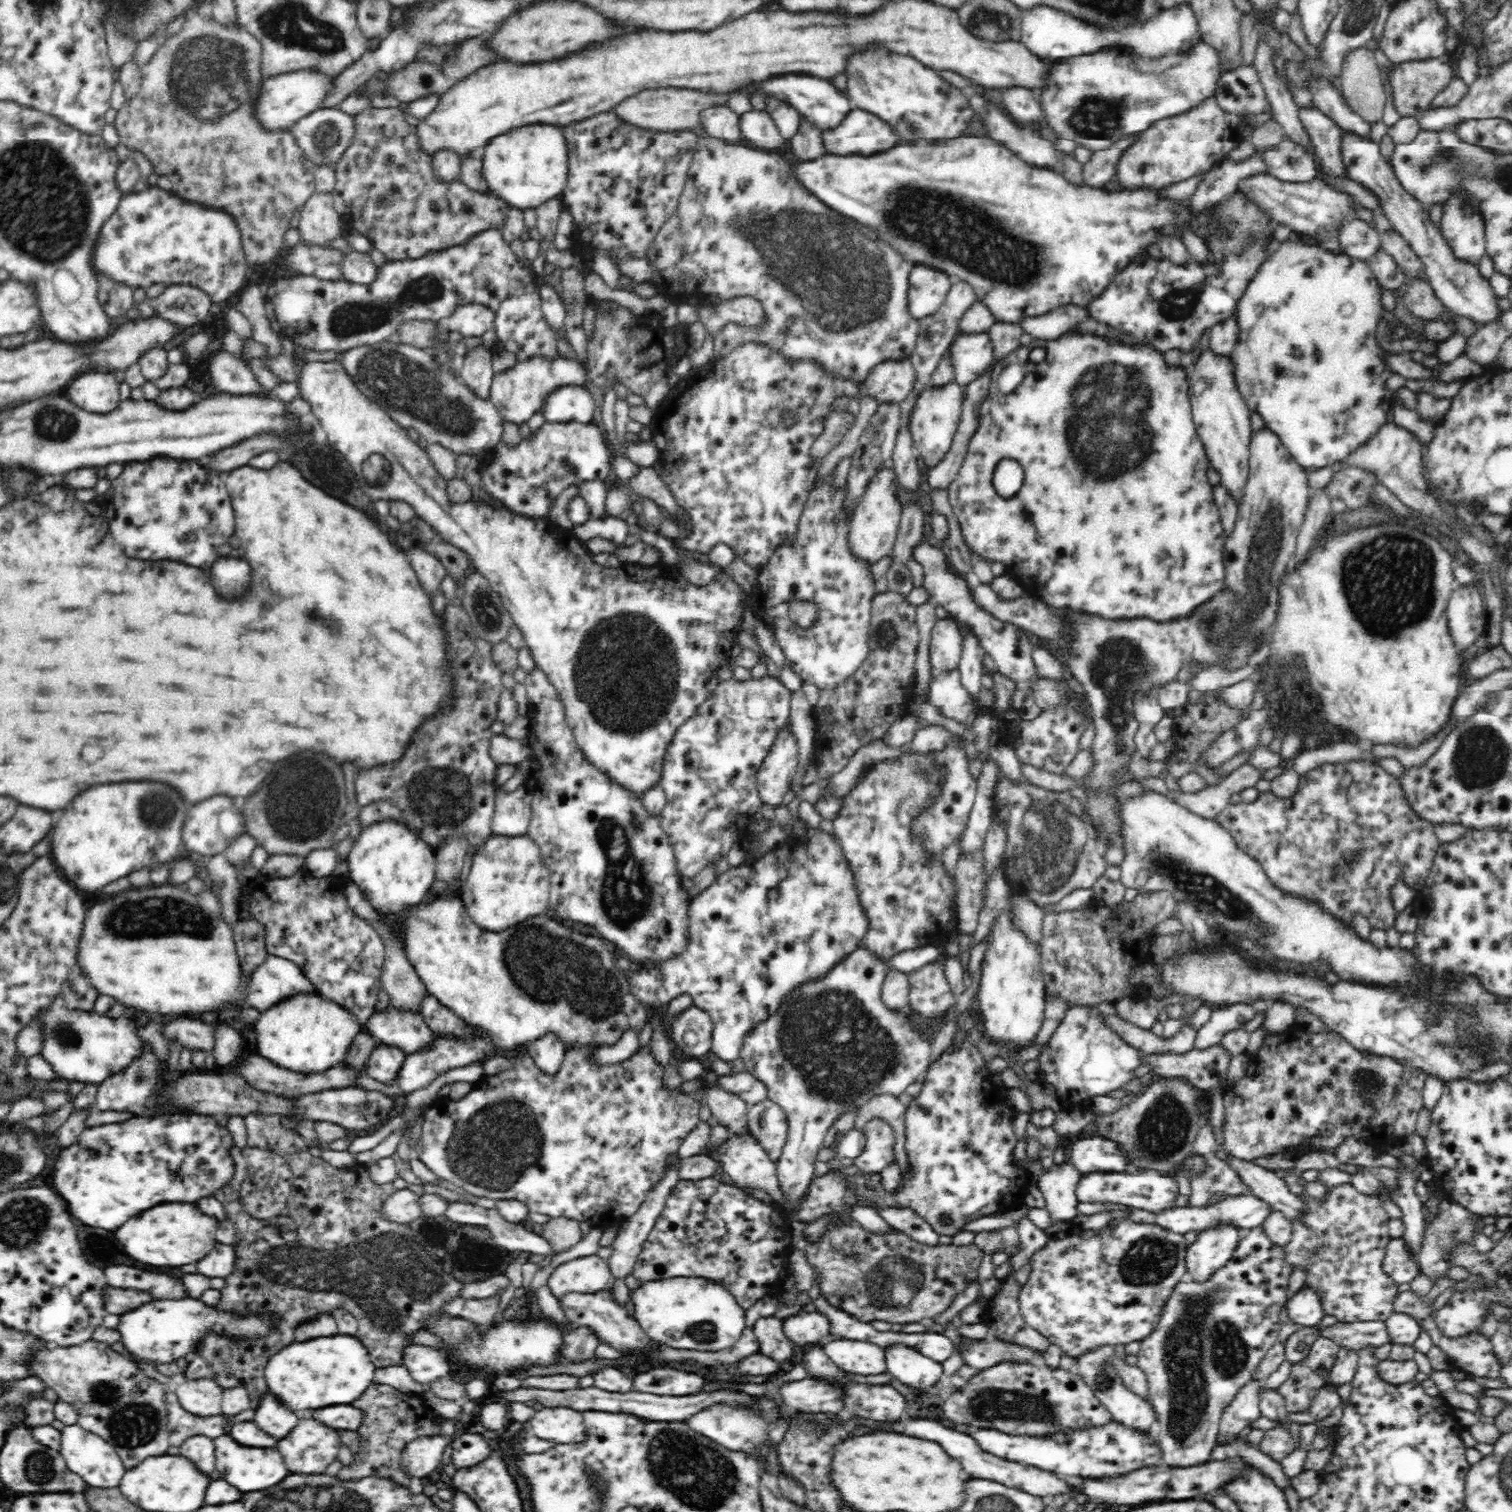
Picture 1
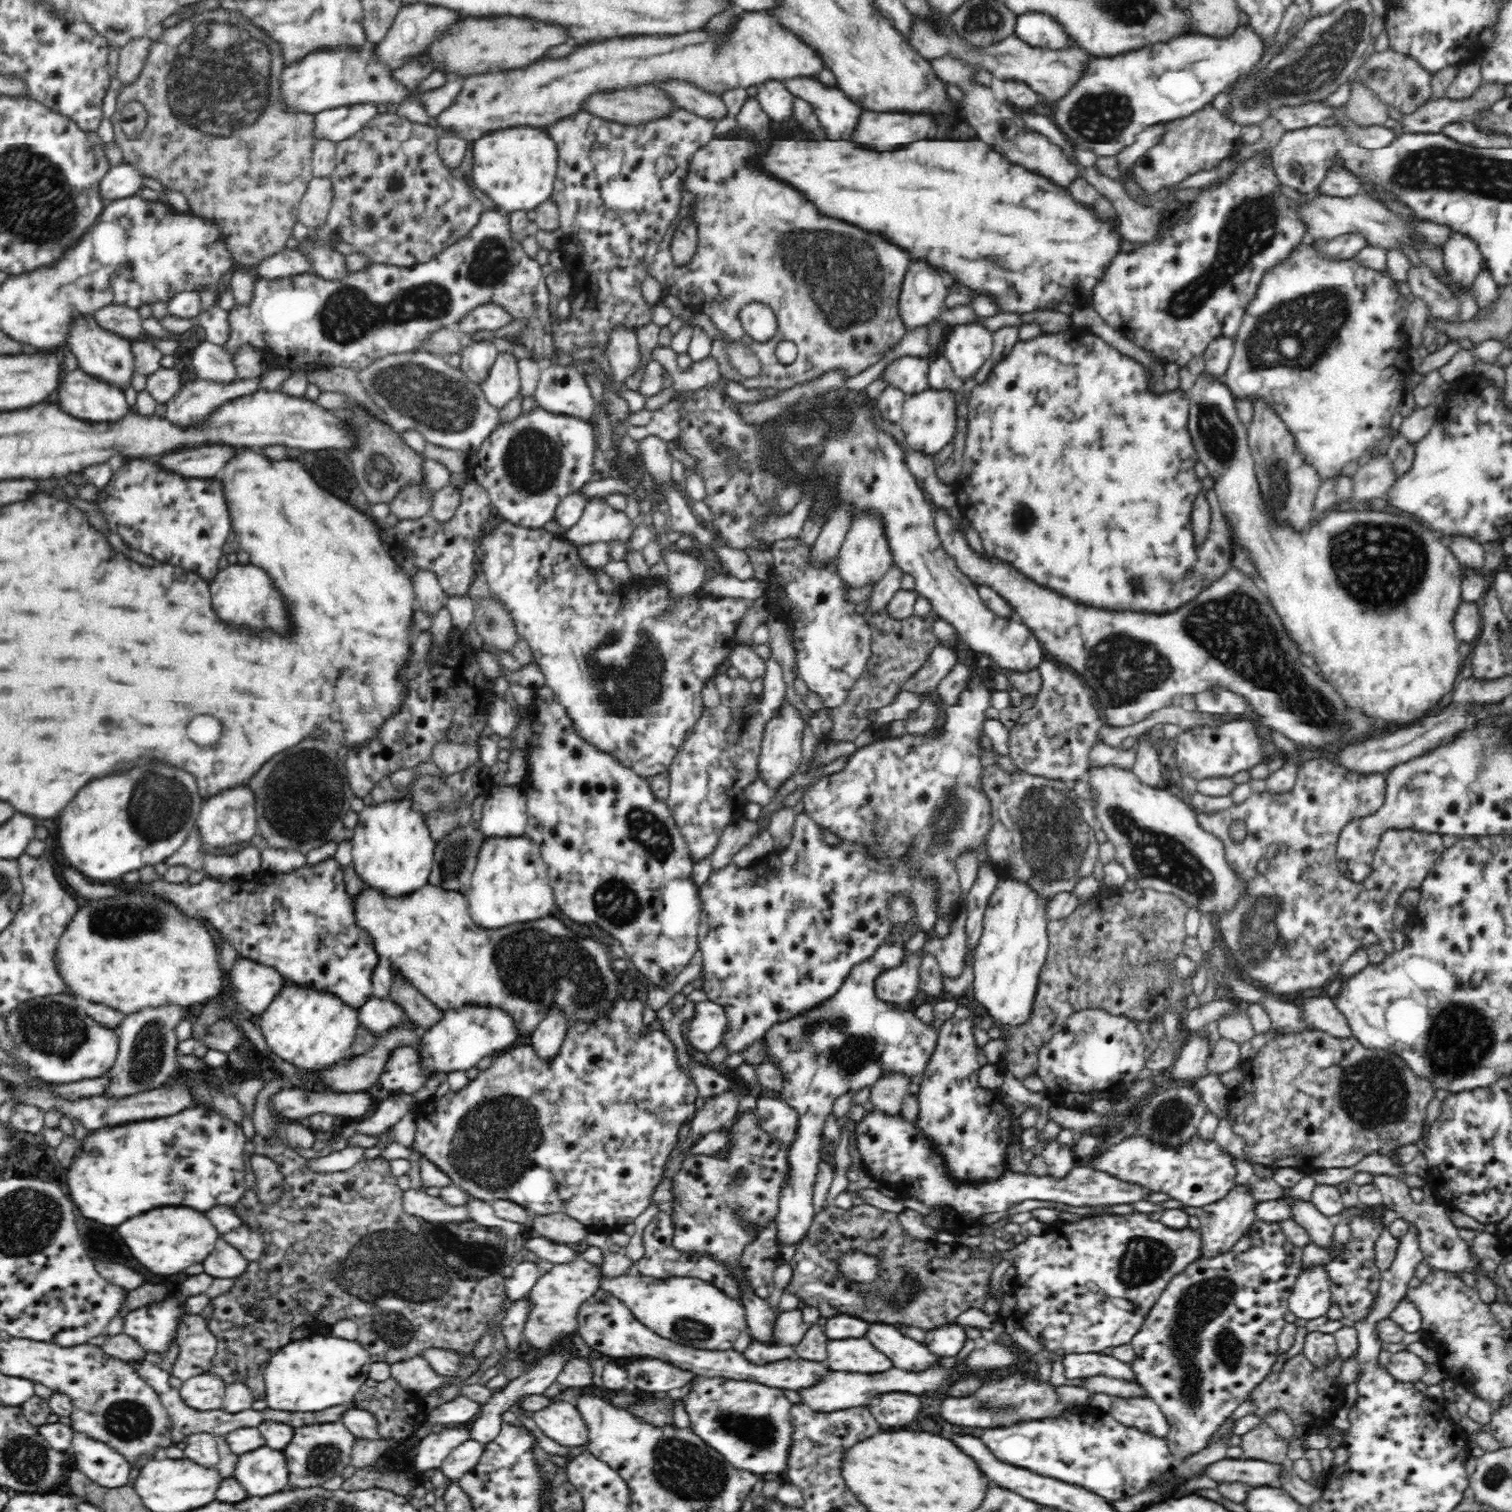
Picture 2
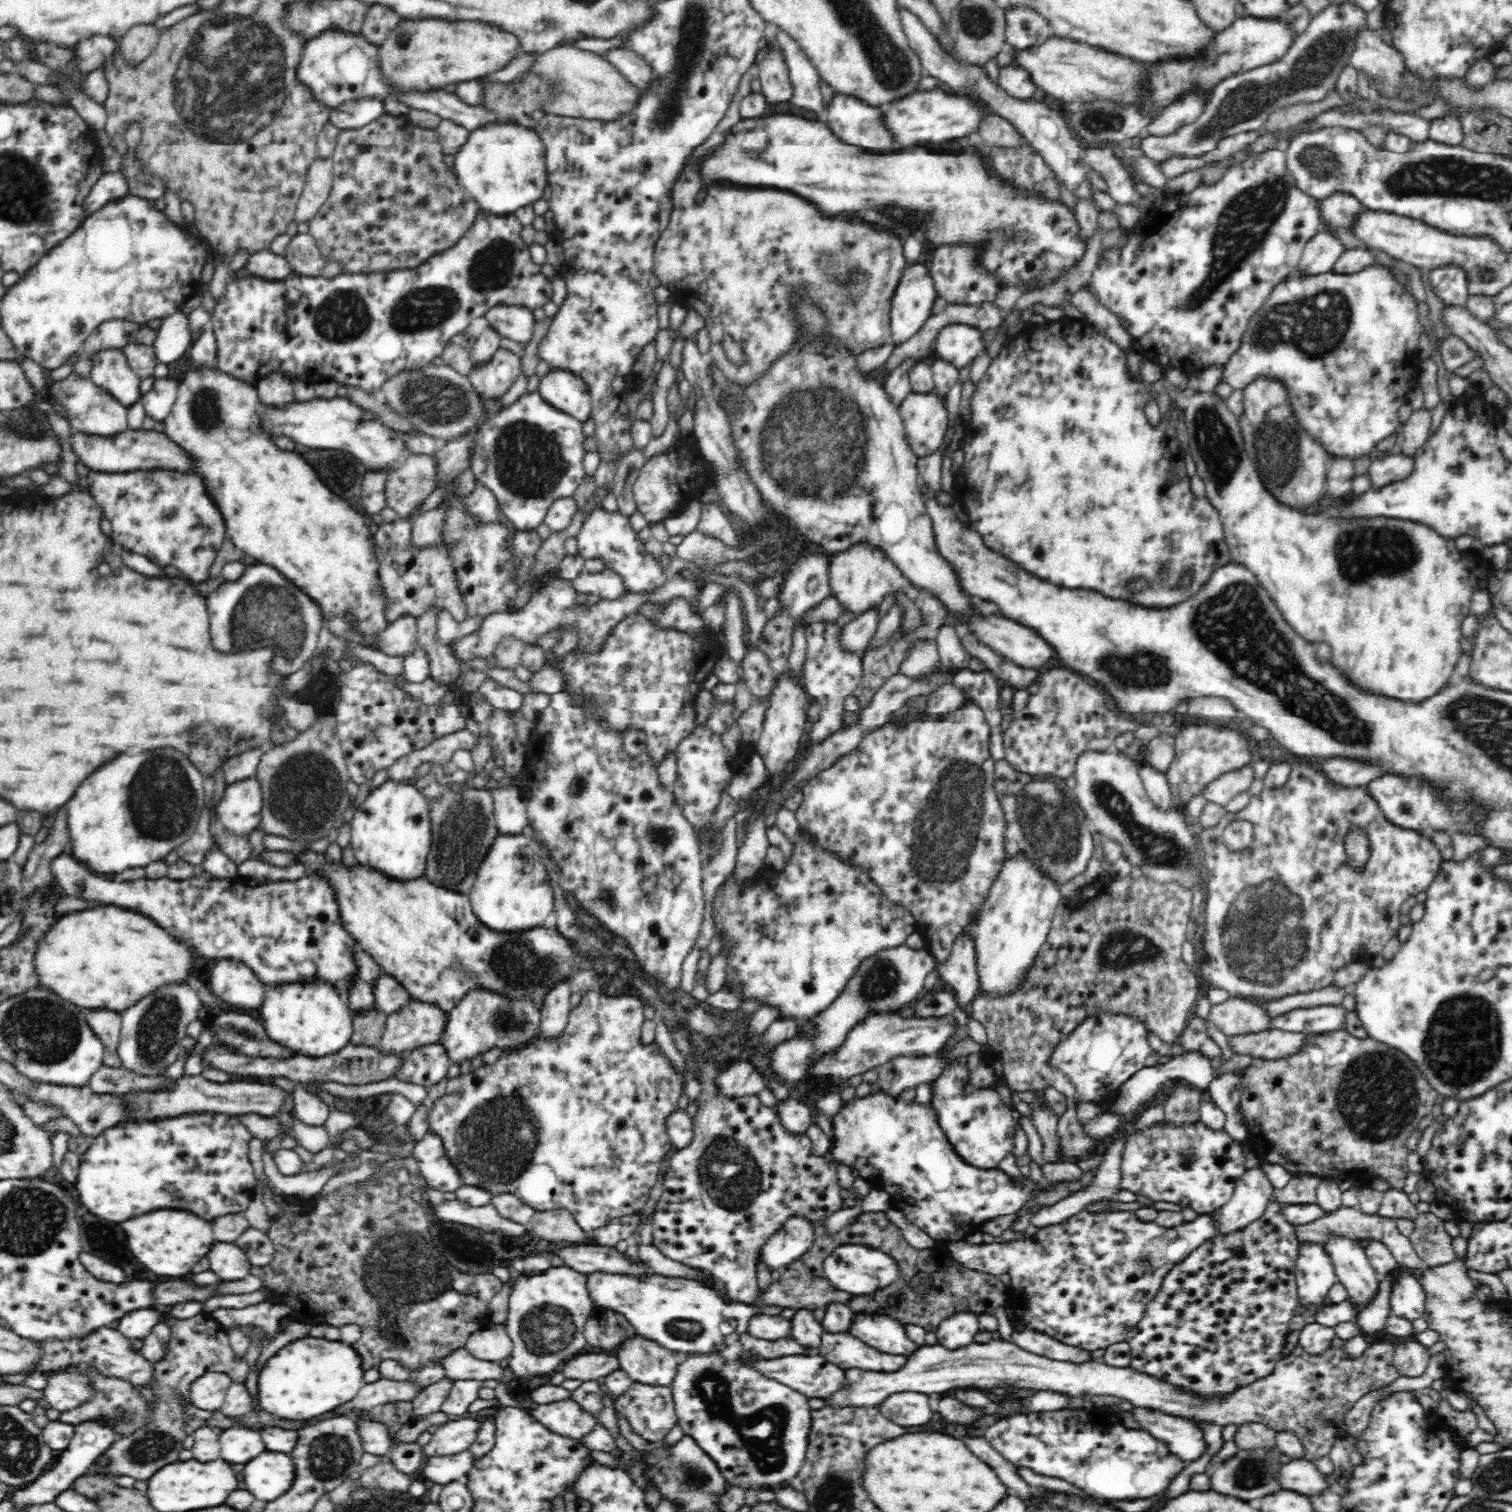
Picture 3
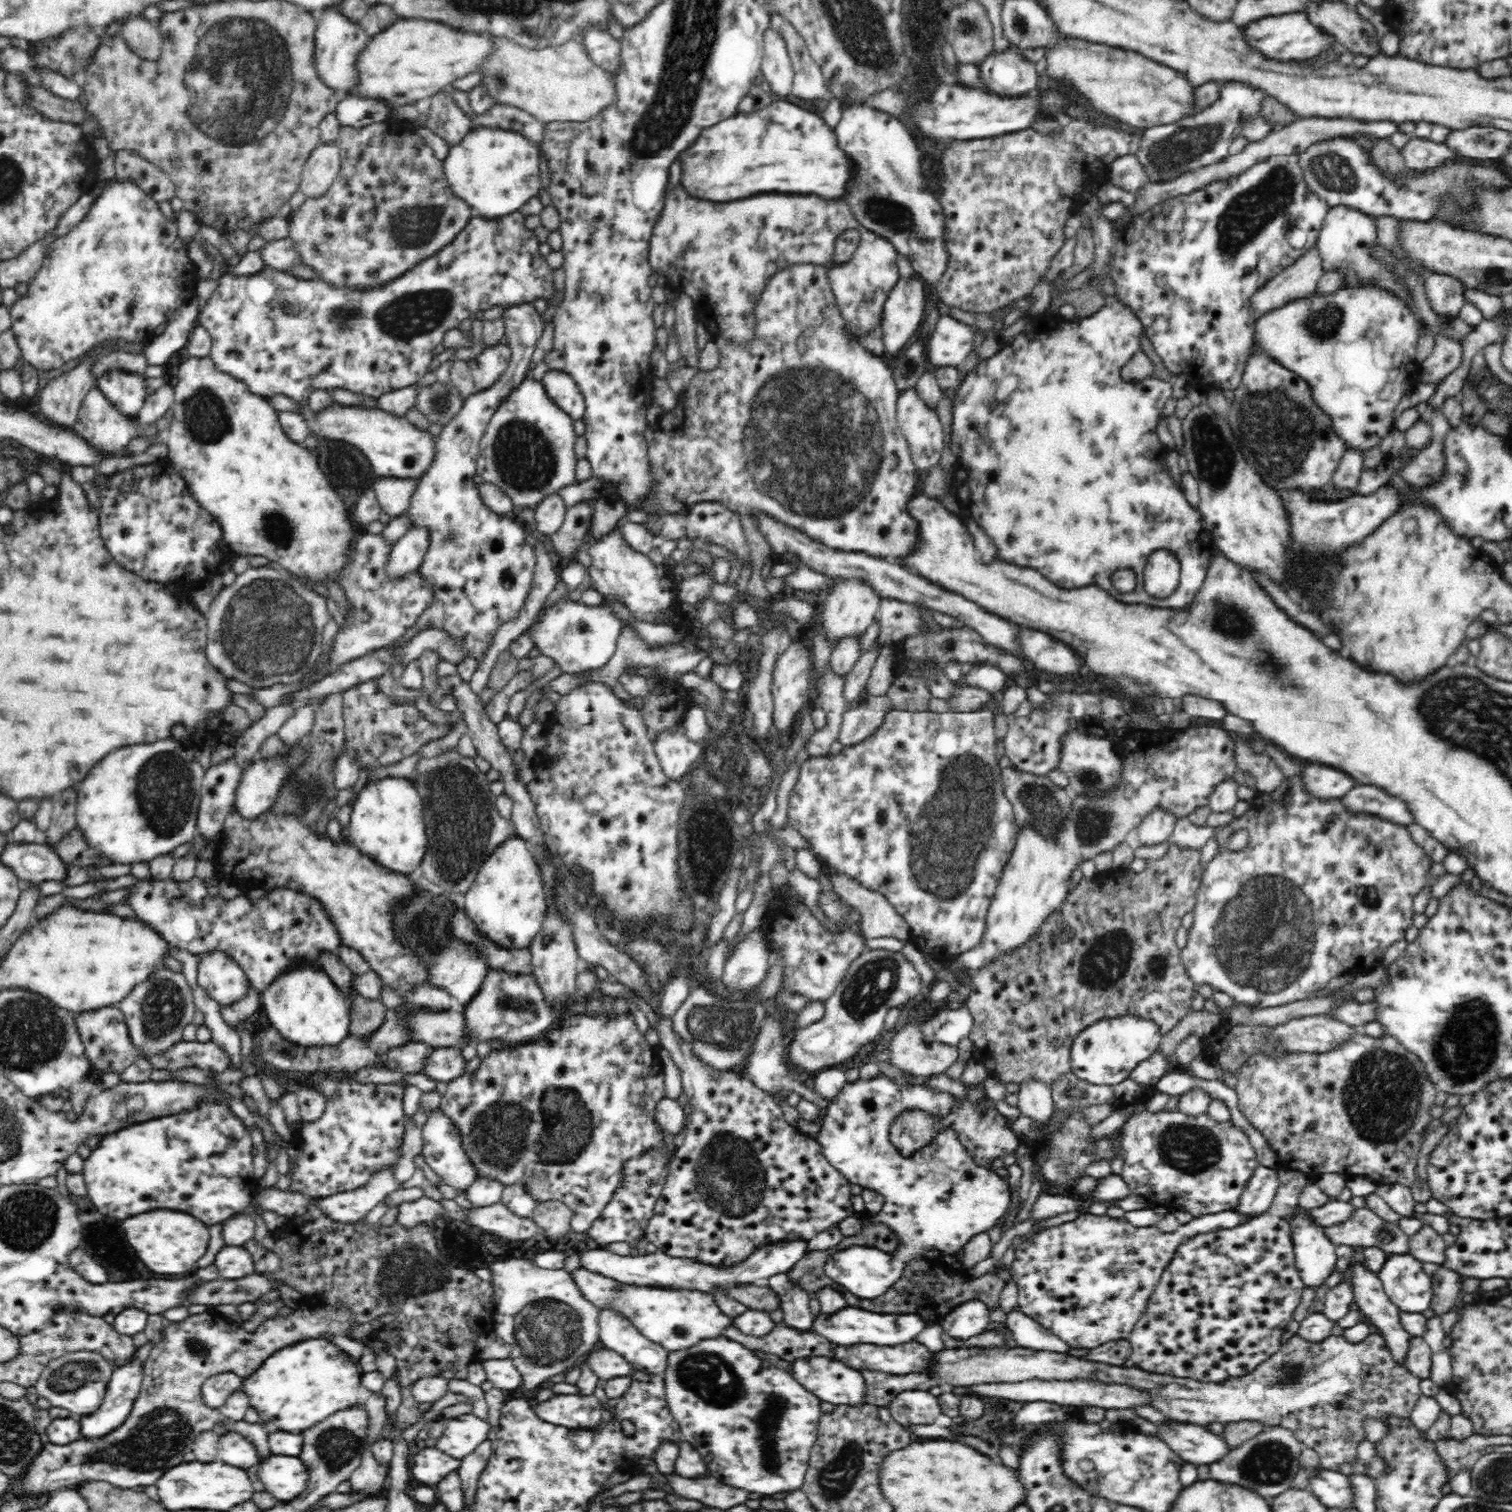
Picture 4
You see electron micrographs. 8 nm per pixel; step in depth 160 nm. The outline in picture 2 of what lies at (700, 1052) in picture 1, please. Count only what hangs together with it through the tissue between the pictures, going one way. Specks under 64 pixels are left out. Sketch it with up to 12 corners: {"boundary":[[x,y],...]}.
{"boundary":[[707,999],[684,1026],[692,1049],[707,1053],[723,1041],[726,1008]]}

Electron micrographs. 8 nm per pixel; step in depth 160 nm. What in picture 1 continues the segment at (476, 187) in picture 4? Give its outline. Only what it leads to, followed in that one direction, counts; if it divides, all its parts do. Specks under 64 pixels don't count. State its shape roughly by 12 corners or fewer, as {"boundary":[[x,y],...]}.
{"boundary":[[521,126],[484,145],[482,177],[509,208],[566,185],[558,126]]}

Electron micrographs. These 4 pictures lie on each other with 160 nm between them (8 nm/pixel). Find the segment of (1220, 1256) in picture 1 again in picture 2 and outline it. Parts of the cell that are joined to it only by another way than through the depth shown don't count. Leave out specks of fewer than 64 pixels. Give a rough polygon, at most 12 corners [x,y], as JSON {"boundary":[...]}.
{"boundary":[[1250,1183],[1196,1210],[1202,1254],[1230,1250],[1249,1232],[1258,1199]]}

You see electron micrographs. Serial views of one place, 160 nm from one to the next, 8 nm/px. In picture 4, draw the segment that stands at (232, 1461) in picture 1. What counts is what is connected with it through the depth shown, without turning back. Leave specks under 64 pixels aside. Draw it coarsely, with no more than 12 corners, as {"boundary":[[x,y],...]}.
{"boundary":[[272,1456],[258,1476],[261,1493],[280,1502],[302,1496],[311,1482],[300,1458]]}

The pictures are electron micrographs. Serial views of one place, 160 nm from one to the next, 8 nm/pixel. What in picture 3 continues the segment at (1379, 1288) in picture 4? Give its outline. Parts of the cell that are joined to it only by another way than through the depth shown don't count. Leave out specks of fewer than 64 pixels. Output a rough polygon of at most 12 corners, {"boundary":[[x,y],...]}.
{"boundary":[[1332,1236],[1324,1246],[1358,1309],[1372,1304],[1381,1277],[1364,1244]]}

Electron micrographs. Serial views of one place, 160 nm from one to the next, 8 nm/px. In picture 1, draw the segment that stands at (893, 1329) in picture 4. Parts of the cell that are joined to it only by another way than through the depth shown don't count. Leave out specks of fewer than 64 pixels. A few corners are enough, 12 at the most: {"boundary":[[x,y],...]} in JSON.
{"boundary":[[907,1344],[886,1348],[888,1372],[932,1388],[943,1366]]}

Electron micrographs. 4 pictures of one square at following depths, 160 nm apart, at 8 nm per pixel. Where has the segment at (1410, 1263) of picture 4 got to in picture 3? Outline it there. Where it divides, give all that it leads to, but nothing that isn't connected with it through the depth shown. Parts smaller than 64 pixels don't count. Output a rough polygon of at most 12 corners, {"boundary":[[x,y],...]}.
{"boundary":[[1414,1269],[1391,1272],[1391,1314],[1423,1317],[1426,1291]]}

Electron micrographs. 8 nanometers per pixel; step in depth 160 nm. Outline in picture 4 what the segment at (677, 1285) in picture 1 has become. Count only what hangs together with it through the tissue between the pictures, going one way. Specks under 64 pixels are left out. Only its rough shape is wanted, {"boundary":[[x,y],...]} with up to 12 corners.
{"boundary":[[569,1272],[596,1307],[614,1307],[667,1352],[730,1324],[712,1294],[622,1285]]}

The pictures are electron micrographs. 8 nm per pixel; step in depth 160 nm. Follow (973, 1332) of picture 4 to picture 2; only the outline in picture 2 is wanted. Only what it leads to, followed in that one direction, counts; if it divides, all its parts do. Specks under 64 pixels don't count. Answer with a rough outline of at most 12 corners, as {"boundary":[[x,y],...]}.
{"boundary":[[963,1324],[929,1330],[924,1344],[936,1356],[956,1357],[966,1344]]}

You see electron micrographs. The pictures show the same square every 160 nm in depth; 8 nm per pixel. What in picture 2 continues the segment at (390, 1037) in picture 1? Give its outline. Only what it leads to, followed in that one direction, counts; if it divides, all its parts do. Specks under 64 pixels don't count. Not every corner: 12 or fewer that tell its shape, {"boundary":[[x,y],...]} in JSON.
{"boundary":[[374,996],[357,1008],[359,1024],[380,1036],[408,1020],[400,1007]]}

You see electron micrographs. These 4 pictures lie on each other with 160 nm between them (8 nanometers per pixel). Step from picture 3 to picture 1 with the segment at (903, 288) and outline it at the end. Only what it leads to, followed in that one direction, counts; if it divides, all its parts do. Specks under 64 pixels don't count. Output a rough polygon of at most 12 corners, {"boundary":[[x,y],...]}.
{"boundary":[[928,265],[909,274],[907,309],[928,321],[953,279]]}

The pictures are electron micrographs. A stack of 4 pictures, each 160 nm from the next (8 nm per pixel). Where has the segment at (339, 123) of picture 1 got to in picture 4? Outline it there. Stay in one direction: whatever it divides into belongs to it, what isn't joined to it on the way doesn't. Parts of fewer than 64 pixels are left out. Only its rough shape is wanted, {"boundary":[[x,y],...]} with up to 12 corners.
{"boundary":[[346,96],[336,107],[340,124],[383,124],[392,110],[382,100]]}

